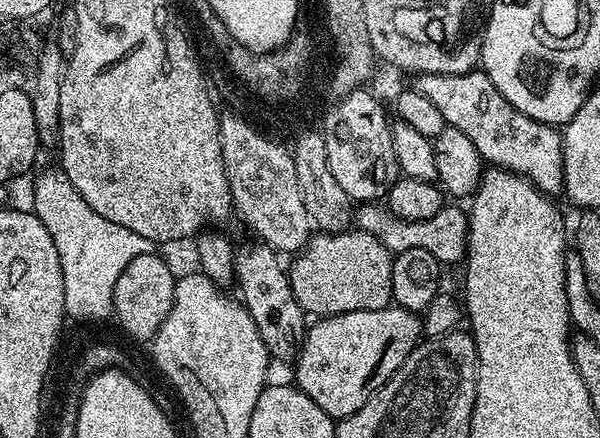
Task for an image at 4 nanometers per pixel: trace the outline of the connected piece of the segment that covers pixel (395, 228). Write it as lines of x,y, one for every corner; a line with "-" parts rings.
363,201
354,208
353,223
358,230
369,233
392,253
405,249
426,249
433,253
441,265
464,262
467,250
467,211
464,208
444,205
441,213
429,217
429,221
405,221
391,212
391,208
379,201

